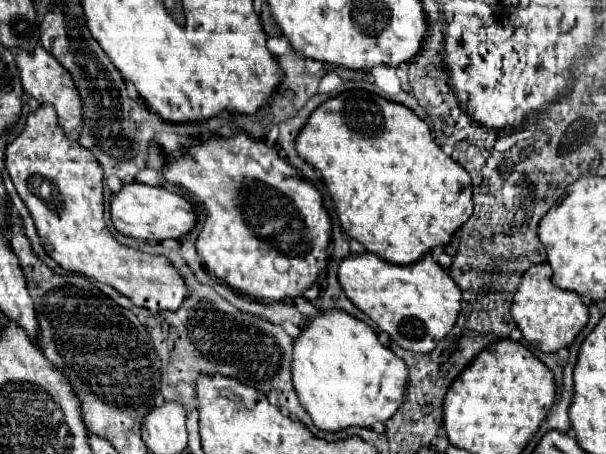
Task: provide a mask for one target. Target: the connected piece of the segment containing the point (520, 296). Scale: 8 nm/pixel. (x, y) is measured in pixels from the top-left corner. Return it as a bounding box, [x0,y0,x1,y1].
[511,263,589,353]

